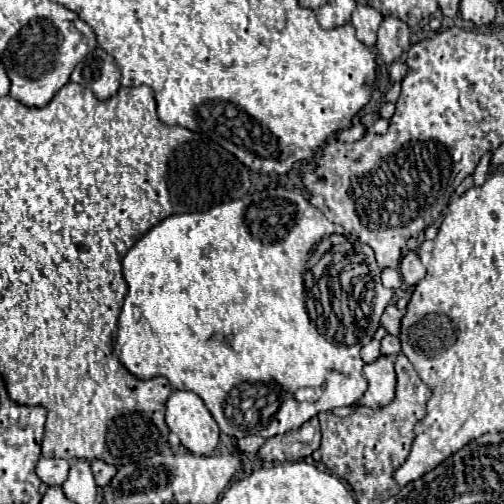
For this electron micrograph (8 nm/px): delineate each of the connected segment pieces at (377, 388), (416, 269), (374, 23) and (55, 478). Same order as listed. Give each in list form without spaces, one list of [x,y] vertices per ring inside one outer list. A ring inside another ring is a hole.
[[[379,356],[375,362],[365,364],[363,376],[369,382],[367,392],[353,404],[354,407],[385,408],[393,402],[395,396],[395,370],[393,358]]]
[[[409,252],[403,260],[401,260],[401,278],[405,284],[415,286],[419,280],[425,278],[425,268],[417,256],[417,252]]]
[[[357,4],[357,8],[353,10],[353,20],[351,20],[351,24],[353,24],[355,30],[357,30],[357,38],[359,38],[363,44],[367,44],[369,48],[373,48],[375,42],[377,42],[377,30],[379,30],[381,20],[383,20],[381,12],[377,12],[373,6]]]
[[[41,458],[37,462],[37,476],[47,486],[61,486],[67,480],[69,462],[63,458]]]

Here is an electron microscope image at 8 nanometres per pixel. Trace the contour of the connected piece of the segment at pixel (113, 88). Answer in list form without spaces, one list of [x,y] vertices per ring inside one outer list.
[[[95,48],[91,54],[87,54],[73,70],[71,80],[93,90],[93,94],[99,100],[107,100],[109,96],[115,96],[119,90],[119,78],[121,72],[105,50]]]

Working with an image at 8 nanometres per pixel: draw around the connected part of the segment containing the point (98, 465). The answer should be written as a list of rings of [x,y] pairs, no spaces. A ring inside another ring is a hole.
[[[93,460],[91,468],[93,468],[95,482],[97,482],[101,488],[103,488],[103,486],[107,486],[107,484],[111,482],[111,478],[117,474],[117,468],[115,468],[115,466],[111,466],[111,464],[105,464],[103,460]]]

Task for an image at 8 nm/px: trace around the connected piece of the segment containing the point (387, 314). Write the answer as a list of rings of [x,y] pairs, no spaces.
[[[387,306],[387,310],[383,312],[381,316],[381,324],[383,328],[393,334],[393,336],[399,336],[399,328],[401,328],[401,318],[403,318],[403,312],[397,308],[397,306]]]

